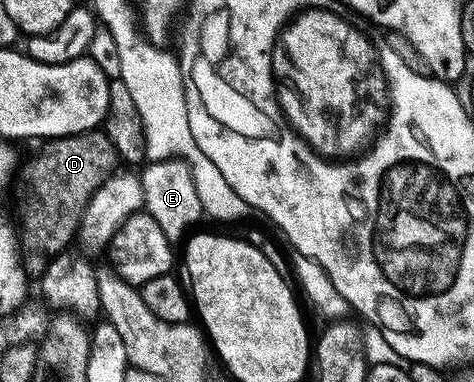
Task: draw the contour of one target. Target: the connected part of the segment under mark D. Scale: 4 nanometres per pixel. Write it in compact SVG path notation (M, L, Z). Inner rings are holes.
M101 129L84 131L82 134L68 135L49 139L26 163L21 163L22 182L30 189L30 198L26 202L26 211L22 214L22 224L18 226L18 242L20 245L20 266L27 275L41 276L48 264L63 250L75 241L78 225L86 205L93 194L113 174L119 165L118 153L112 148L112 142Z

